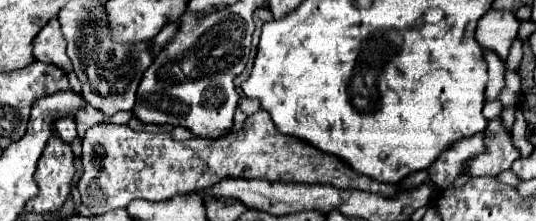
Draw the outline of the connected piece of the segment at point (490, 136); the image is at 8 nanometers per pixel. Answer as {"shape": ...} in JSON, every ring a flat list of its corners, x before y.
{"shape":[[502,117,490,119,484,131,486,151,466,161,464,175,468,177,496,177,498,173,510,169,512,161,520,159,520,151,512,143,512,131,504,127]]}

